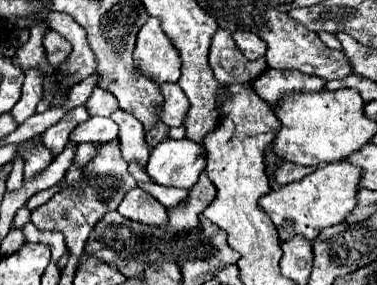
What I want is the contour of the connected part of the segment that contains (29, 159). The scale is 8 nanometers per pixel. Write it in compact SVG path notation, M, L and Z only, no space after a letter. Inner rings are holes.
M26 141L26 145L18 147L16 157L24 159L24 179L32 179L36 173L40 173L44 167L48 167L54 159L52 153L48 153L48 149L44 149L44 145L40 141L36 141L36 143Z

